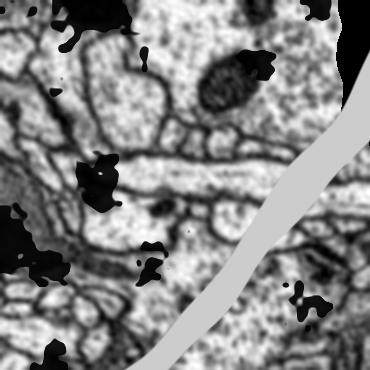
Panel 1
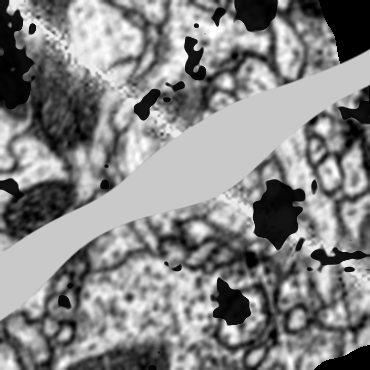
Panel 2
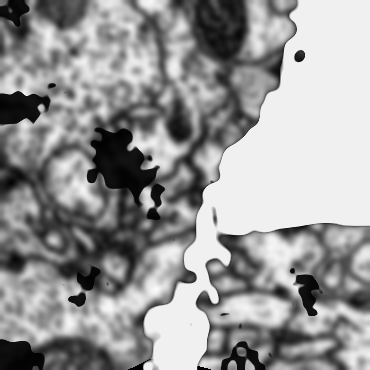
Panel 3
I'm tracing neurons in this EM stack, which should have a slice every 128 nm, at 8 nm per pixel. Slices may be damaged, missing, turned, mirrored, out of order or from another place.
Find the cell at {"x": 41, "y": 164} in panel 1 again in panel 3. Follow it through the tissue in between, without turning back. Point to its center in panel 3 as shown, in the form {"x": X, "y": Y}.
{"x": 285, "y": 260}

